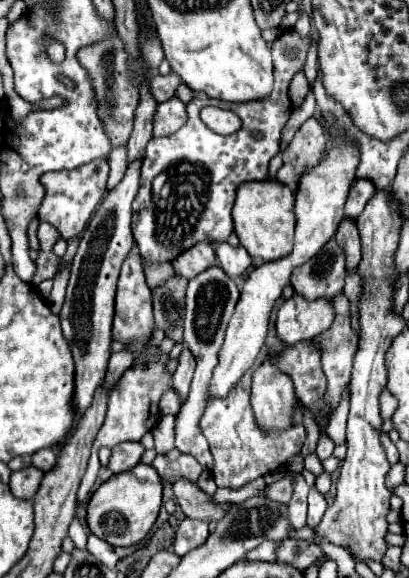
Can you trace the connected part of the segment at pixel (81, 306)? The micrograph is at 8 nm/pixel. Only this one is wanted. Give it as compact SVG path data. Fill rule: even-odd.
M142 159L132 161L128 165L124 179L114 189L108 191L108 197L100 203L86 231L82 233L78 253L72 261L72 275L60 311L60 325L64 337L72 347L72 357L76 363L76 391L74 391L76 421L74 423L80 421L82 413L92 403L94 389L102 381L110 359L116 281L118 281L120 265L134 245L130 223L132 223L132 201L140 189L140 163Z

